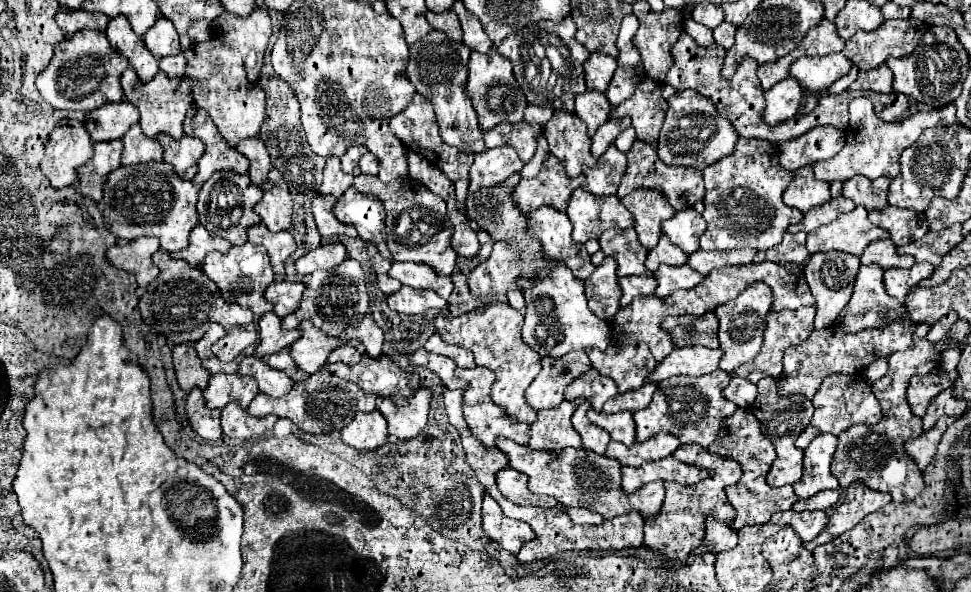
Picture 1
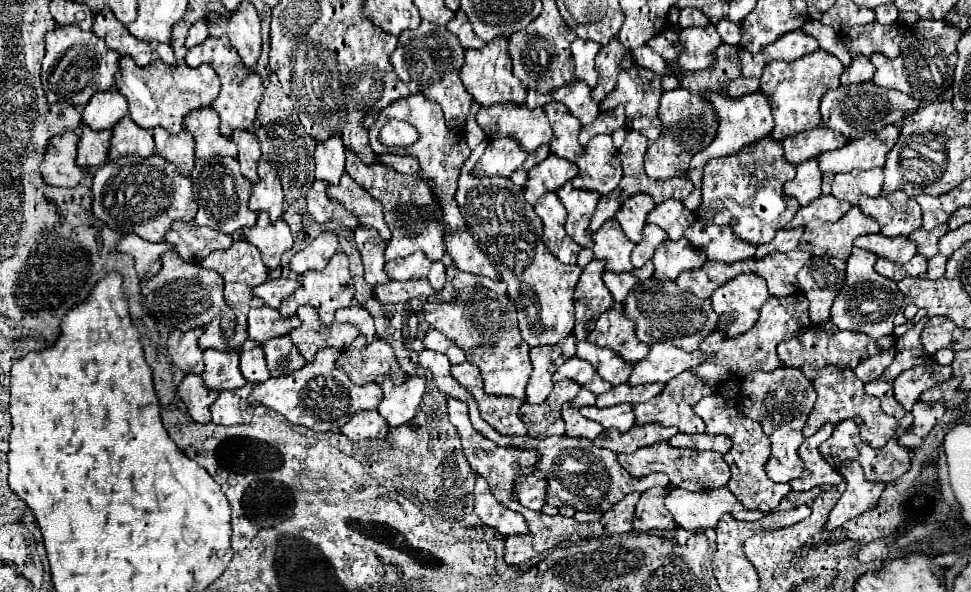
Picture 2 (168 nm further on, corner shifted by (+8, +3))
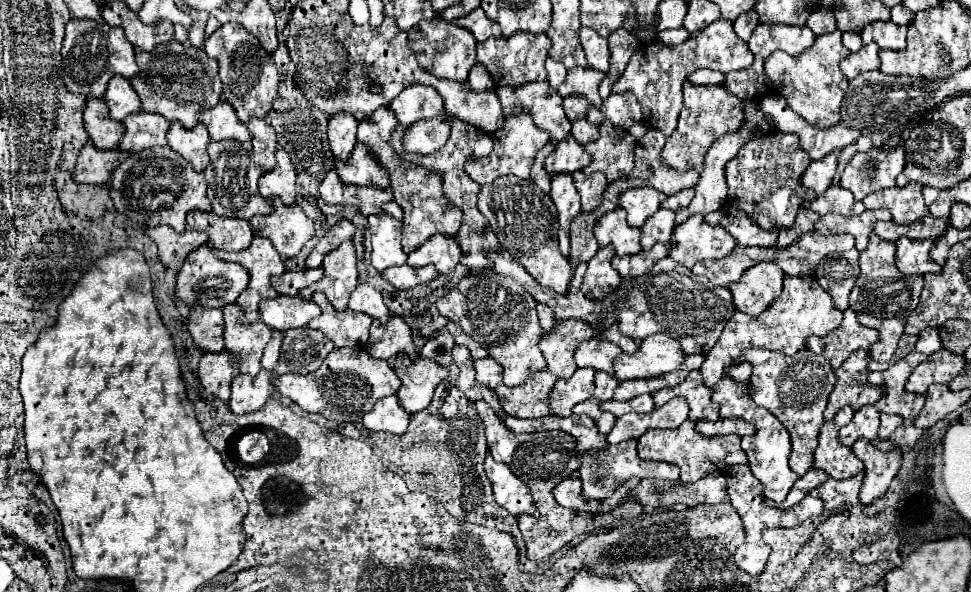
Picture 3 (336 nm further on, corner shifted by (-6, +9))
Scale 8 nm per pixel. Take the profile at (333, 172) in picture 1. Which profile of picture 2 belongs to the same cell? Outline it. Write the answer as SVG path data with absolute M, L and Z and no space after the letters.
M338 136L328 138L326 142L320 142L316 146L316 178L324 180L328 184L338 184L344 170L344 154L346 148Z

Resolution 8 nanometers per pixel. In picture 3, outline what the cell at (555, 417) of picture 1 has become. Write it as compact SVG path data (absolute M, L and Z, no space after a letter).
M578 368L572 378L556 382L548 400L556 416L572 416L572 406L592 396L594 372L594 368Z

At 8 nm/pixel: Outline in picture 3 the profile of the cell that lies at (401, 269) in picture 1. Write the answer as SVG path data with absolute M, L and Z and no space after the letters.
M432 236L432 240L426 240L420 248L412 250L408 254L408 264L412 268L420 268L424 264L434 264L438 272L446 274L454 270L454 266L460 262L460 244L456 236Z

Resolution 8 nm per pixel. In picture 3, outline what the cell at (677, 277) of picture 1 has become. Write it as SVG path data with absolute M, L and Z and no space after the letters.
M702 214L690 216L674 230L676 246L670 248L670 256L686 268L692 268L704 258L724 258L736 248L736 240L724 228L716 228L704 222Z

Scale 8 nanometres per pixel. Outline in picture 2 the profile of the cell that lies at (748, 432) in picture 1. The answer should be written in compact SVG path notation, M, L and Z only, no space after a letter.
M718 394L702 398L694 406L694 412L706 422L706 434L710 434L710 436L724 434L724 436L728 436L732 440L732 448L724 456L724 460L732 470L732 476L730 476L730 482L728 482L728 490L738 498L738 502L746 510L758 510L758 512L764 512L764 514L776 510L780 500L792 488L788 484L772 482L764 472L764 464L766 464L766 460L770 456L770 440L762 432L762 426L758 422L754 422L752 418L746 418L742 414L742 410L738 410L738 400L730 400L728 402Z

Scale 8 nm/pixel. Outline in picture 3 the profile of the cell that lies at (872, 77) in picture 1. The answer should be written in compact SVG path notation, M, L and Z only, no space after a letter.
M866 44L862 46L856 54L850 54L848 58L844 58L840 62L840 70L842 74L852 80L856 78L860 72L866 72L866 70L878 70L880 68L880 58L878 58L878 44Z

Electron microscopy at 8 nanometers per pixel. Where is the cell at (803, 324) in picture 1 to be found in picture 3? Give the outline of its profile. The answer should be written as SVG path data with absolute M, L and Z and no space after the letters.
M784 276L782 294L764 310L760 316L748 316L744 312L734 312L734 316L724 326L718 342L706 354L706 360L700 368L704 384L712 388L716 380L724 376L724 368L736 364L736 358L748 348L766 348L778 350L784 354L796 354L806 348L808 336L828 336L840 326L842 312L832 304L832 298L812 276Z

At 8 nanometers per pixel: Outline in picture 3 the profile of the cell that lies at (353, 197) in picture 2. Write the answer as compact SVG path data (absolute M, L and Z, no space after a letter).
M358 142L346 162L334 160L334 164L344 184L388 188L388 172L384 172L384 166L372 156L372 152L368 152L366 144Z

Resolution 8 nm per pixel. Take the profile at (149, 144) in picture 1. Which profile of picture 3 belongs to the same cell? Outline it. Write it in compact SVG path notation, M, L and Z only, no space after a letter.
M140 110L136 114L126 116L122 122L126 126L124 138L120 142L122 150L138 152L142 148L166 144L166 132L170 128L170 122L164 120L164 116L156 116Z

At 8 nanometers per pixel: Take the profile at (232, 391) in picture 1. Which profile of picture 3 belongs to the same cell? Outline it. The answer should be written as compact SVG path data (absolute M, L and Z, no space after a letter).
M234 302L222 308L226 330L226 350L240 354L240 372L246 372L250 376L256 376L260 372L260 356L264 346L270 340L272 330L262 322L250 322L244 316L244 310Z

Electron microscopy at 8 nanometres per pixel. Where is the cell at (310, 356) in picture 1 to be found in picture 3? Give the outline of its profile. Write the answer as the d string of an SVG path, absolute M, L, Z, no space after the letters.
M314 292L312 300L322 308L322 314L308 322L310 328L322 330L328 340L332 340L338 348L364 348L368 336L370 336L370 324L372 318L360 312L354 312L346 308L344 312L338 312L332 308L332 304L326 300L322 292Z

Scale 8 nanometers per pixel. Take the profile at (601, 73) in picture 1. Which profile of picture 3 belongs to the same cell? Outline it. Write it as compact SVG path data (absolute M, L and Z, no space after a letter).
M582 28L580 30L580 44L584 48L586 60L590 68L596 68L600 72L608 72L608 58L610 58L610 50L608 50L608 42L606 38L598 36L596 32Z

